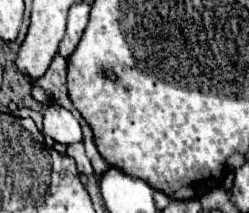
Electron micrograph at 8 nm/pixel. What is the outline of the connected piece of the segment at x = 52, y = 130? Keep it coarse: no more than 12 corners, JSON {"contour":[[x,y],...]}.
{"contour":[[61,105],[43,113],[43,133],[57,143],[81,141],[77,119]]}

